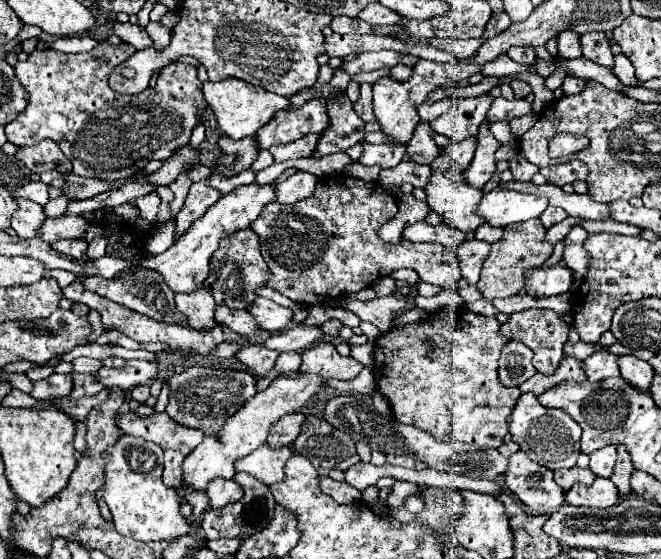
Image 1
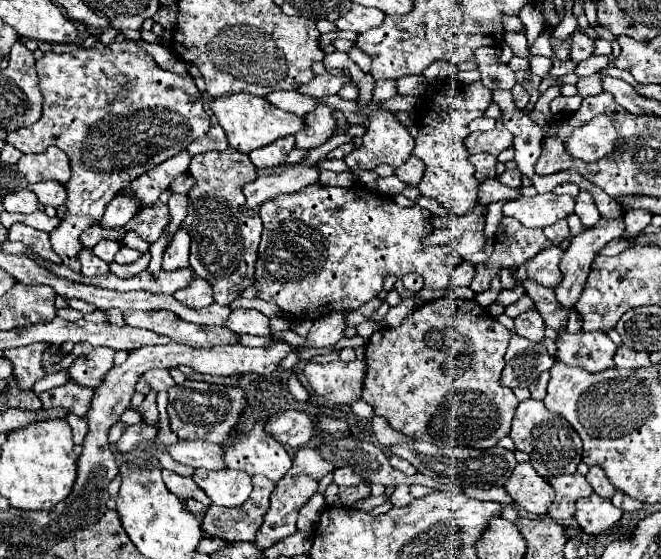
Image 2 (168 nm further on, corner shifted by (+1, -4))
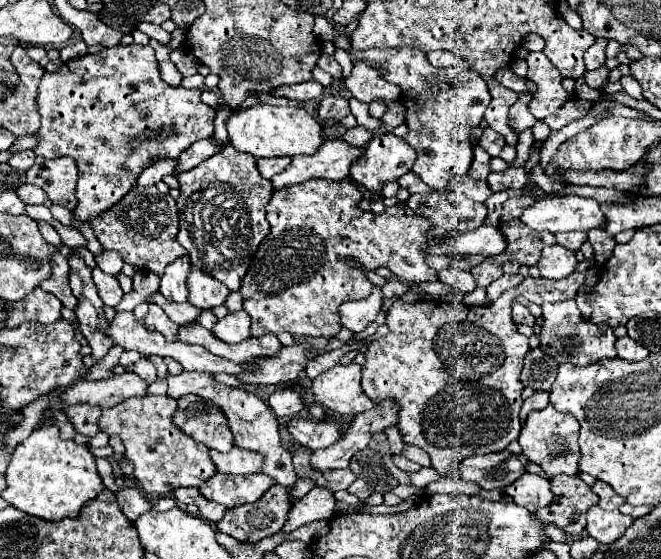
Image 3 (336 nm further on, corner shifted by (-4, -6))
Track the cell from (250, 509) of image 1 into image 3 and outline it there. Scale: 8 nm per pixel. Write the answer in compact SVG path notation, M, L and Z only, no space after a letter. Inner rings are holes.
M280 484L270 488L258 502L230 508L216 528L240 542L260 542L276 534L288 516L292 502L288 490Z

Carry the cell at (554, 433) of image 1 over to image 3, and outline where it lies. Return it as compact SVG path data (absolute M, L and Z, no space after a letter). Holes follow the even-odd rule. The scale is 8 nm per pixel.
M548 404L544 410L532 412L526 420L526 426L518 438L518 444L522 446L522 454L538 464L548 476L556 474L578 474L578 430L580 424L572 414L560 414L552 404Z

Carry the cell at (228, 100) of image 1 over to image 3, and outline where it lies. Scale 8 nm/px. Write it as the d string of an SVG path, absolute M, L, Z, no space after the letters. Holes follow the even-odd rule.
M256 104L252 108L240 110L232 114L226 122L230 144L238 152L252 154L254 158L272 158L272 156L310 156L314 154L322 140L322 124L310 116L304 108L292 108L292 106L268 106L268 104Z

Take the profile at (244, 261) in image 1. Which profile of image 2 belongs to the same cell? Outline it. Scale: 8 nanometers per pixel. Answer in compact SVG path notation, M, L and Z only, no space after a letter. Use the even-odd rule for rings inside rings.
M227 148L223 152L205 152L199 156L191 158L191 166L189 166L191 176L197 180L197 184L193 186L193 190L189 192L191 202L189 202L189 210L187 216L183 220L183 228L189 230L191 234L191 268L195 270L195 274L199 278L205 278L211 286L213 286L213 298L217 304L221 306L229 306L235 298L239 298L239 294L255 284L255 262L257 262L257 246L259 246L259 238L261 238L261 218L255 210L249 212L241 212L241 204L245 202L243 196L243 184L253 182L255 180L255 166L249 160L247 154L235 150L235 148Z

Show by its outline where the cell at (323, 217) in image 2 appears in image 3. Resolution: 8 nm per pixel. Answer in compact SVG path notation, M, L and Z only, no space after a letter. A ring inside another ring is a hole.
M306 180L304 184L294 184L282 190L274 190L272 200L266 206L266 220L270 222L270 234L262 240L246 276L240 284L238 292L244 302L242 308L250 314L250 338L260 338L266 332L290 332L294 338L310 336L310 338L332 338L340 332L340 304L346 300L362 300L372 292L372 282L364 276L364 270L376 270L378 266L386 266L400 280L420 284L438 280L436 272L426 266L426 254L422 248L428 246L428 228L430 222L420 216L402 216L394 218L388 214L372 214L362 212L358 202L362 200L362 192L350 180ZM340 258L354 258L362 264L362 268L350 268Z

